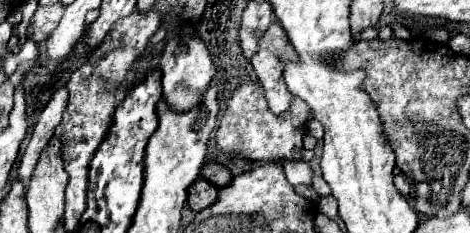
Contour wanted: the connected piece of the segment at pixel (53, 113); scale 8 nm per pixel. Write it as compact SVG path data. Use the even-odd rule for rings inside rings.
M62 87L58 89L52 99L48 101L48 105L44 107L44 111L40 113L38 117L38 123L34 127L34 135L26 147L26 153L22 155L22 161L20 161L20 167L18 167L18 177L22 179L24 185L30 183L30 177L32 177L32 171L34 171L34 165L42 153L42 149L48 145L48 141L52 139L52 133L54 129L58 127L60 119L62 119L62 113L68 105L68 89Z

